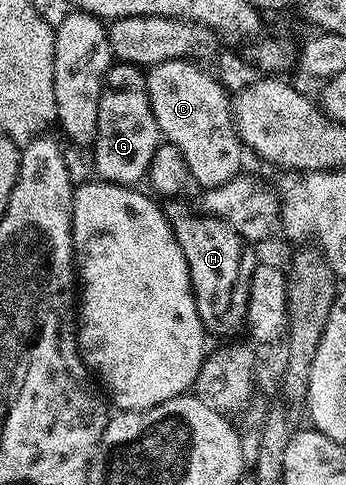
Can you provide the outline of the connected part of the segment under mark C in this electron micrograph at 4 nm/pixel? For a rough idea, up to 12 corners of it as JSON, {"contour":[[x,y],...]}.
{"contour":[[190,60],[148,70],[162,138],[200,188],[245,149],[227,89]]}

